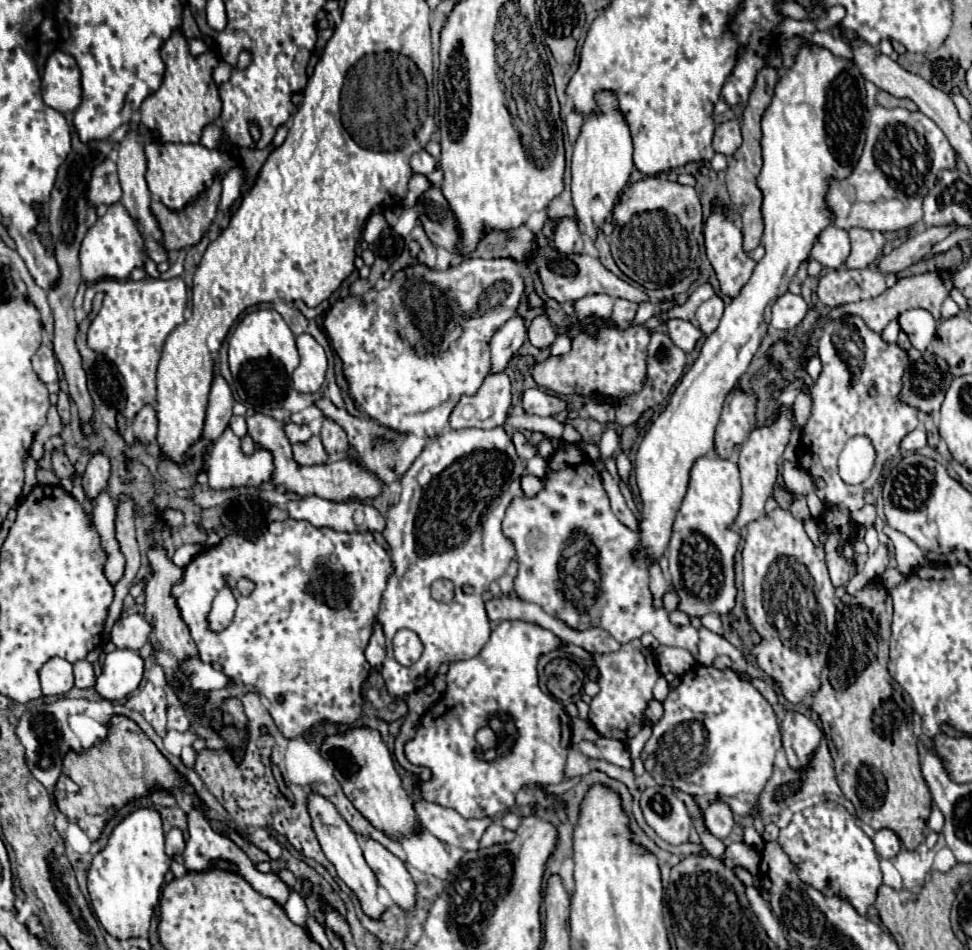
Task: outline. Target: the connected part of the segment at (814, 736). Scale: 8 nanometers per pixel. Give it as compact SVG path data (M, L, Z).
M785 710L781 718L781 734L783 748L787 752L787 760L793 768L805 766L809 762L811 752L817 748L821 740L821 732L815 722L805 714L795 714L793 710Z

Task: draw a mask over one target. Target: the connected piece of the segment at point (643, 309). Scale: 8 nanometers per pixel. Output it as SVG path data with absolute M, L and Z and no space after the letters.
M645 302L645 304L641 304L639 306L639 312L637 312L637 316L635 316L635 320L631 322L631 326L637 326L637 324L643 324L643 322L647 322L651 317L655 316L655 314L659 314L661 310L667 310L667 308L671 308L671 306L675 306L673 302L669 304L649 304L649 302Z

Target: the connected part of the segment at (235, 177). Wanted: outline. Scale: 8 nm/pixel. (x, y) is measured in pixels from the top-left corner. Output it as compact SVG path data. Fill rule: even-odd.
M235 168L235 170L225 174L223 192L221 192L221 204L219 204L221 212L227 212L233 206L233 202L241 196L241 176L243 176L241 168Z

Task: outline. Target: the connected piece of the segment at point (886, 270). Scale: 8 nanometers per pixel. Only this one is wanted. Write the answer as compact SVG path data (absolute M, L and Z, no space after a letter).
M943 226L943 228L927 228L923 232L913 234L909 240L905 240L901 246L897 246L895 250L891 250L889 254L885 254L879 262L879 272L881 274L899 274L905 268L909 268L911 264L919 262L933 244L937 244L939 240L947 238L955 228L953 226Z

